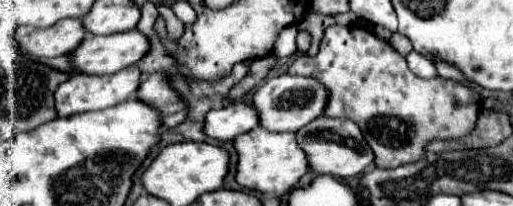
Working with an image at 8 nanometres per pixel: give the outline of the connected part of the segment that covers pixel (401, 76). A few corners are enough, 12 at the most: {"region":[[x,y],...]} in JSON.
{"region":[[330,26],[288,74],[326,86],[378,168],[468,136],[472,86],[424,80],[362,26]]}

